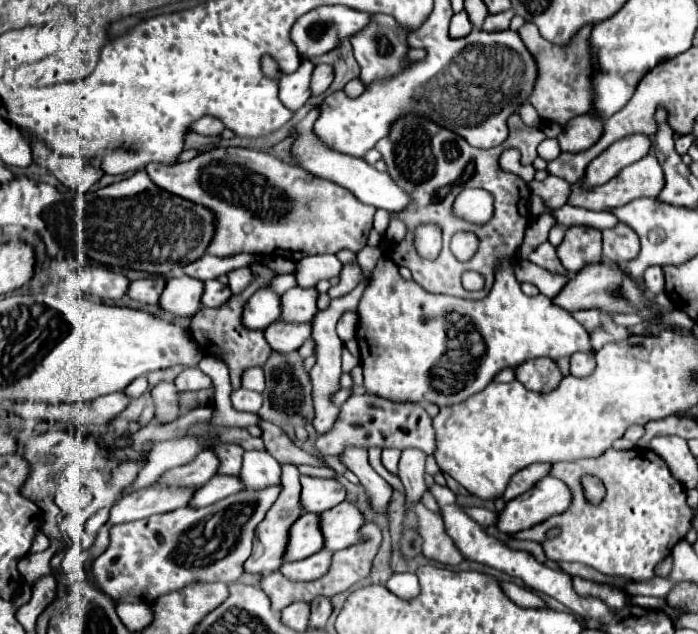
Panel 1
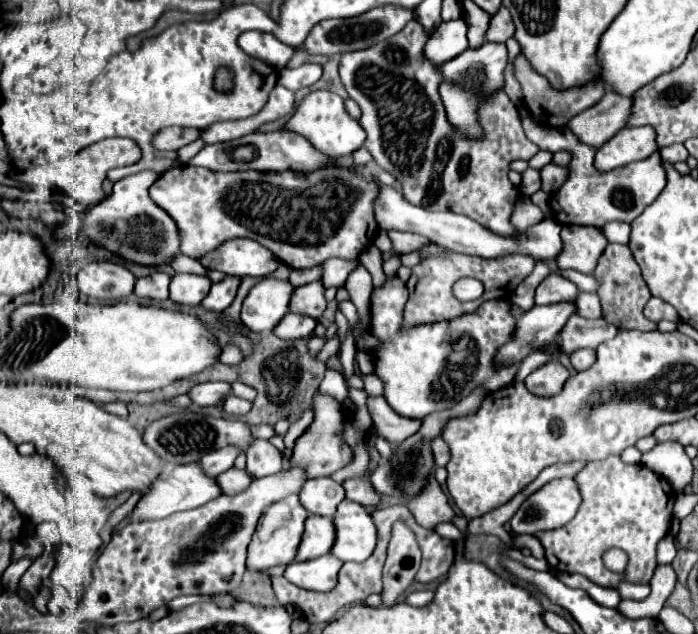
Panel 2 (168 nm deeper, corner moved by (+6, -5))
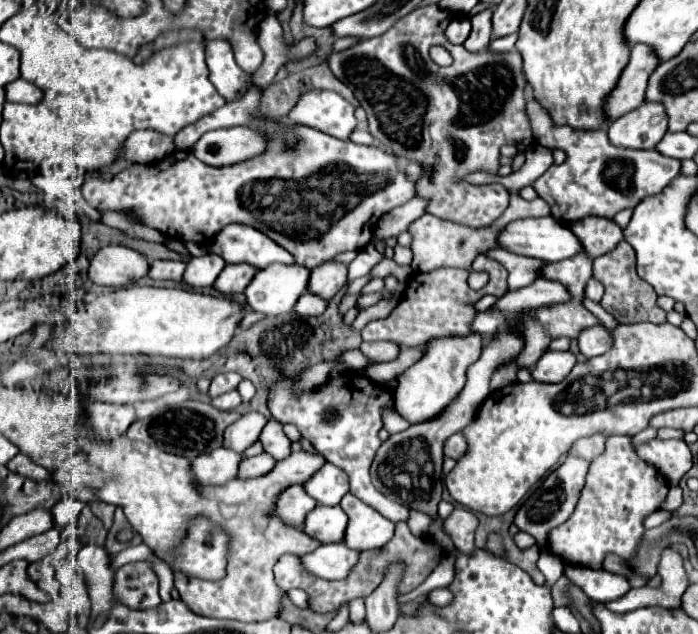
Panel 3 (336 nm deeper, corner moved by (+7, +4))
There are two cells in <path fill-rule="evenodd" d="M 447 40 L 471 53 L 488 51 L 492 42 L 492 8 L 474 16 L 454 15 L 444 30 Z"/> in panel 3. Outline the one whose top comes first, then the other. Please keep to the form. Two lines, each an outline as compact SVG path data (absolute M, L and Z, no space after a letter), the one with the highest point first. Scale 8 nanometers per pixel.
M486 8L478 14L470 17L472 24L471 32L461 48L471 53L488 51L489 43L492 42L492 8Z
M454 15L451 17L444 33L451 44L461 47L465 40L467 40L471 29L472 24L470 23L470 17Z

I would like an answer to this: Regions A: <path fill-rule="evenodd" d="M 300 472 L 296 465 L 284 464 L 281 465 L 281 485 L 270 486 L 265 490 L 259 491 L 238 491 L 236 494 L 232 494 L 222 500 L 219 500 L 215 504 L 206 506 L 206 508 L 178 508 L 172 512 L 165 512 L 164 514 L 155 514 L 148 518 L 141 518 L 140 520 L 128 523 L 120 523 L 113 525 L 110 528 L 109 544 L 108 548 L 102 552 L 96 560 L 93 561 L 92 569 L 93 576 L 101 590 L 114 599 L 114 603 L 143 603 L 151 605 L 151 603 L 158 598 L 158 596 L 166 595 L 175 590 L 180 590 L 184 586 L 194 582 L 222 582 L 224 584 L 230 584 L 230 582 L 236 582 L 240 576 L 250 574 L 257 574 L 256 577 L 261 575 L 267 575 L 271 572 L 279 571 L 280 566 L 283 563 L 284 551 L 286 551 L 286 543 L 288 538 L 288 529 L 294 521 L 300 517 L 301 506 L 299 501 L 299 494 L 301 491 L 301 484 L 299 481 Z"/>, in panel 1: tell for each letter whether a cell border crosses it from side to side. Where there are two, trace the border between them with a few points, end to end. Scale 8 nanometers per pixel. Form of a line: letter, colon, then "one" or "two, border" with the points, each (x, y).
A: two, border (281, 485), (277, 497), (254, 529), (252, 548), (242, 565), (245, 574)

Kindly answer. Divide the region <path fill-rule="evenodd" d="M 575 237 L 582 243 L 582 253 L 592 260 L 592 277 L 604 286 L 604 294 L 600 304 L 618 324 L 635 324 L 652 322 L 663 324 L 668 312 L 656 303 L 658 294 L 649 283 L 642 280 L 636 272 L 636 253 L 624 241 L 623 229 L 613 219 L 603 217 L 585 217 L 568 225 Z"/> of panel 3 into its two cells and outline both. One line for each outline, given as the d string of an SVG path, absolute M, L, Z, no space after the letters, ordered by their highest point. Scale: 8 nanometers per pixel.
M585 217L568 225L582 243L582 253L592 261L624 241L623 229L613 219Z
M619 242L610 252L598 256L592 261L592 277L596 278L604 286L604 294L600 304L618 324L635 324L652 322L663 324L668 312L662 310L656 303L658 294L649 283L642 280L636 272L636 253L629 242Z

